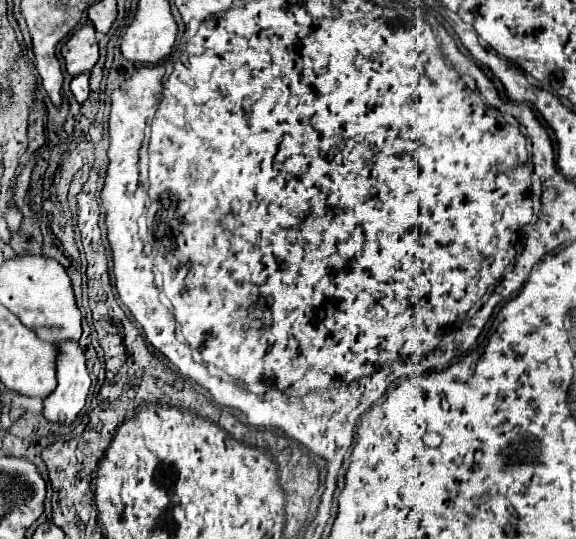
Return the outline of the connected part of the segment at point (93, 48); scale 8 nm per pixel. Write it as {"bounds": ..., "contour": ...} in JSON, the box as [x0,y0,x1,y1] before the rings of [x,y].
{"bounds":[61,23,99,75],"contour":[[[91,23],[81,25],[61,47],[61,55],[71,75],[91,71],[99,59],[99,41],[95,37],[95,27],[91,27]]]}

